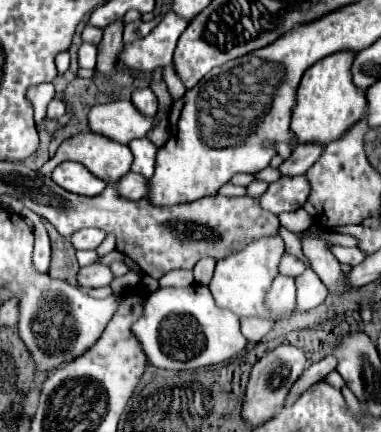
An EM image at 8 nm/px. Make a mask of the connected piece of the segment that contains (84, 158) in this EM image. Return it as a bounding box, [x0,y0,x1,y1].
[38,132,134,184]

